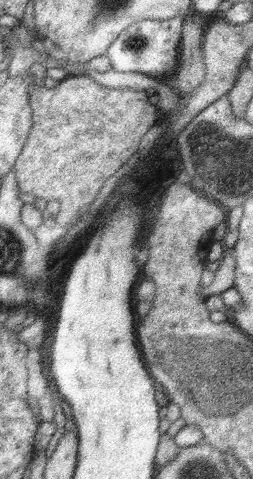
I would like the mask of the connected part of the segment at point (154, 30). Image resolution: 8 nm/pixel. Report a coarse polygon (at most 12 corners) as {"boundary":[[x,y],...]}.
{"boundary":[[185,17],[137,21],[109,45],[113,71],[167,81]]}

